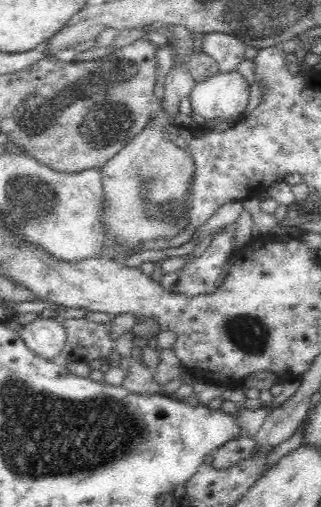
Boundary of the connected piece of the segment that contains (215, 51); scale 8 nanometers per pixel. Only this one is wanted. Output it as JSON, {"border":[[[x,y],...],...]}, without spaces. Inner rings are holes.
{"border":[[[209,32],[197,36],[198,47],[218,63],[218,72],[236,71],[242,62],[245,43],[235,36],[223,32]]]}

